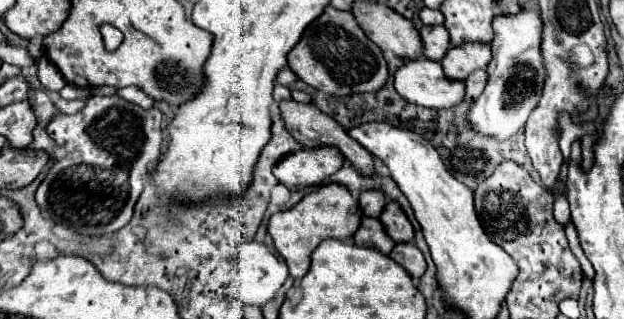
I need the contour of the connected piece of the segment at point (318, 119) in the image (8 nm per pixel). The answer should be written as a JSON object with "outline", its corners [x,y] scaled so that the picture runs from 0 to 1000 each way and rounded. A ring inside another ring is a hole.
{"outline":[[[457,310],[457,317],[447,317],[447,354],[450,354],[450,373],[457,386],[457,404],[463,411],[466,429],[473,429],[476,448],[482,448],[486,461],[514,461],[514,455],[534,455],[540,467],[546,467],[546,480],[566,505],[566,517],[585,542],[585,549],[601,549],[601,524],[598,524],[598,486],[582,467],[569,436],[563,436],[556,423],[556,411],[527,361],[521,361],[518,348],[511,348],[502,323],[476,323],[470,310]]]}

